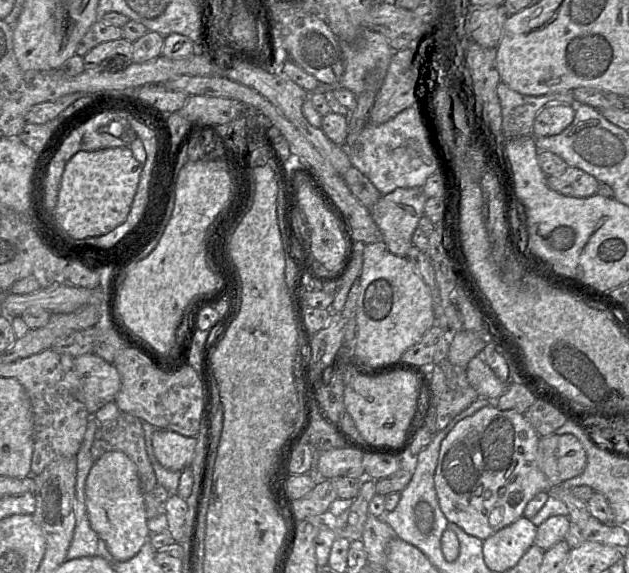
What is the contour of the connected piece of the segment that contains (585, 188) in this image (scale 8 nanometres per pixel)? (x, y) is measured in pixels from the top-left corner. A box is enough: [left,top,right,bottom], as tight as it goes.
[547,166,600,198]

